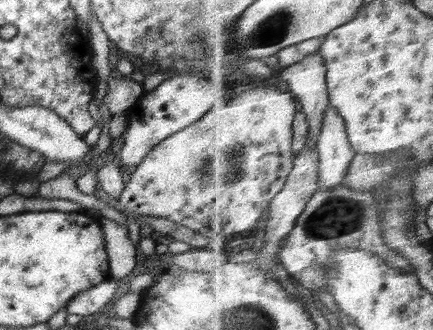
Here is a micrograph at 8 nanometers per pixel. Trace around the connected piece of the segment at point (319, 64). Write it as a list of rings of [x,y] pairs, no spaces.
[[[320,50],[315,55],[311,54],[301,60],[301,63],[280,71],[273,80],[288,84],[290,92],[298,98],[301,108],[309,118],[311,133],[304,151],[318,147],[327,107],[332,106],[327,81],[328,71],[327,61]]]

